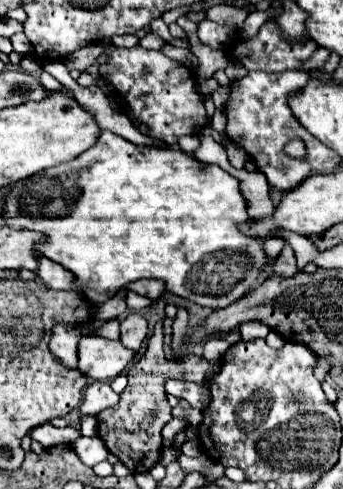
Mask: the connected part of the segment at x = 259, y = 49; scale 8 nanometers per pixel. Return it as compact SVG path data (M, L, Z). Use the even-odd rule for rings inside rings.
M267 21L259 35L249 39L247 43L237 43L229 51L229 57L239 61L249 71L285 71L285 69L299 69L305 59L313 55L317 45L313 41L309 43L297 43L291 45L281 37L279 27L275 23Z

